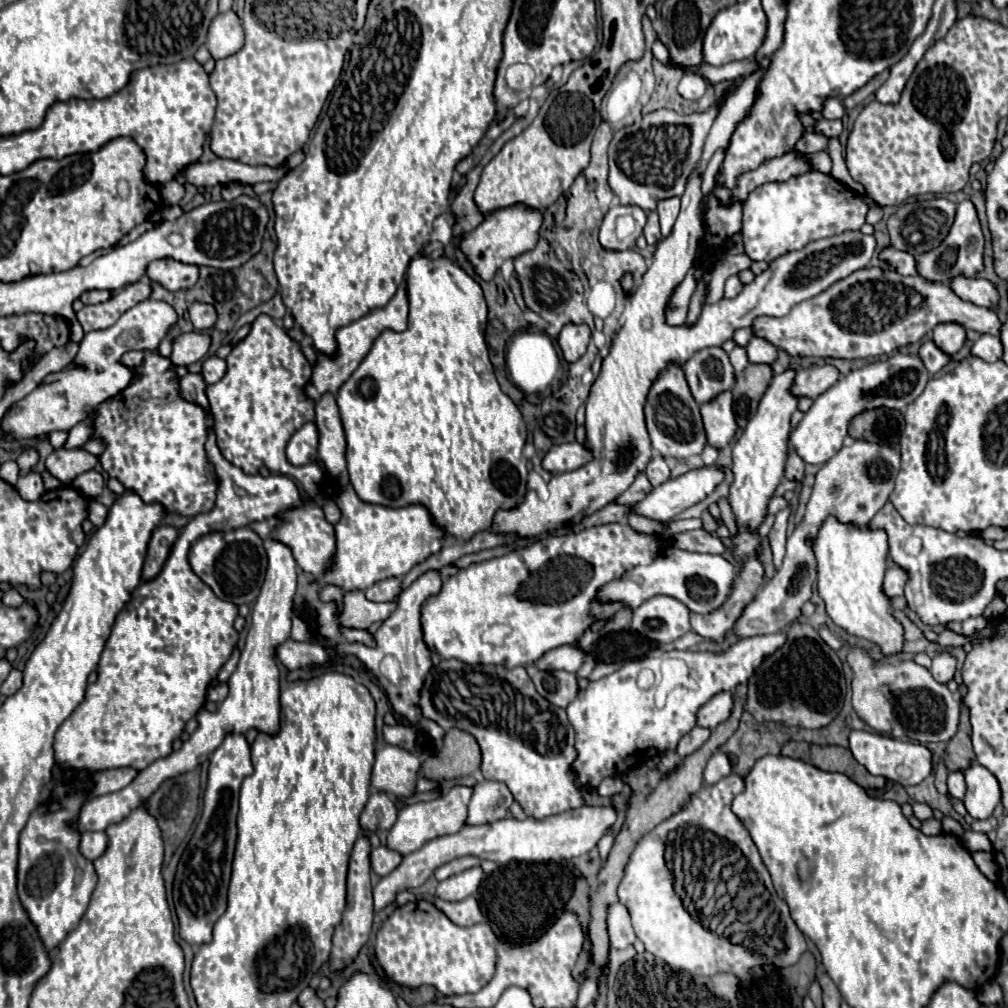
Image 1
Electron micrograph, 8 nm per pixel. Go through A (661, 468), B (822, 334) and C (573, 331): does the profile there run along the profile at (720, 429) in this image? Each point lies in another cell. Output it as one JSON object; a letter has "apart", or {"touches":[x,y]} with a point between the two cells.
{"A":"apart","B":"apart","C":"apart"}

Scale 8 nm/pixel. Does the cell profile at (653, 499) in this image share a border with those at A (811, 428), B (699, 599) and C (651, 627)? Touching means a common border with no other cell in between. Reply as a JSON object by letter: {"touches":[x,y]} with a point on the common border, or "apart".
{"A":"apart","B":"apart","C":"apart"}

